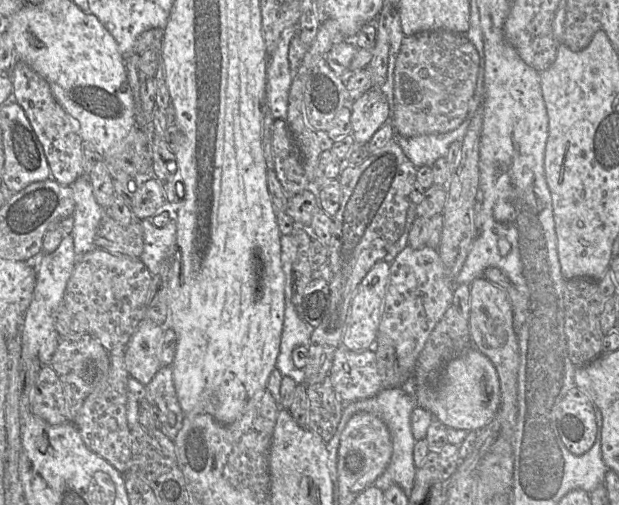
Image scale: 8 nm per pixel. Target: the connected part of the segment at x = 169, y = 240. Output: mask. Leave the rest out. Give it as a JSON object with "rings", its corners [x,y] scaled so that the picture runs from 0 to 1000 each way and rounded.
{"rings":[[[241,432],[226,436],[231,459],[228,517],[246,545],[258,541],[271,523],[279,525],[284,495],[284,444],[275,438],[262,451],[250,450]]]}

